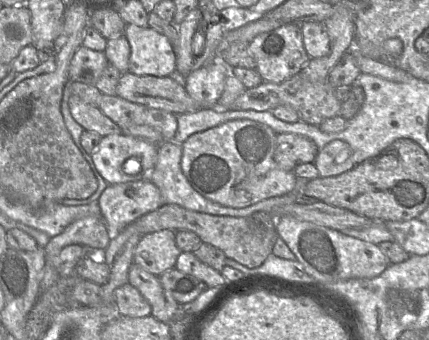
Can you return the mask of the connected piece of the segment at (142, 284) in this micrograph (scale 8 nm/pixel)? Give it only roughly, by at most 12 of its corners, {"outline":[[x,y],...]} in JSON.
{"outline":[[132,263],[128,283],[151,306],[151,316],[168,323],[178,303],[158,276]]}

